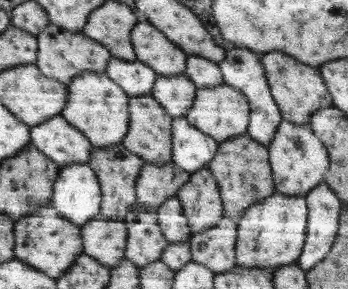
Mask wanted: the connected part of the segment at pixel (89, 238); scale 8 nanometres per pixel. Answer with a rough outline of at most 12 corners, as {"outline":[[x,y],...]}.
{"outline":[[124,217],[81,226],[84,252],[111,270],[125,258]]}

